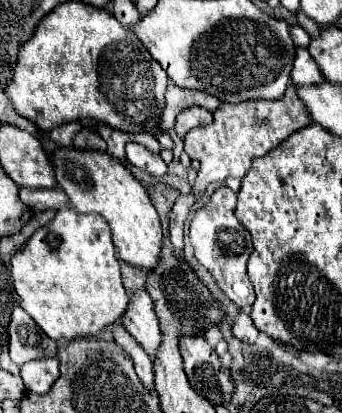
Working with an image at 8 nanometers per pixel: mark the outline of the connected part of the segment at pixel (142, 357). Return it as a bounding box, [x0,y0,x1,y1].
[111,324,153,390]

